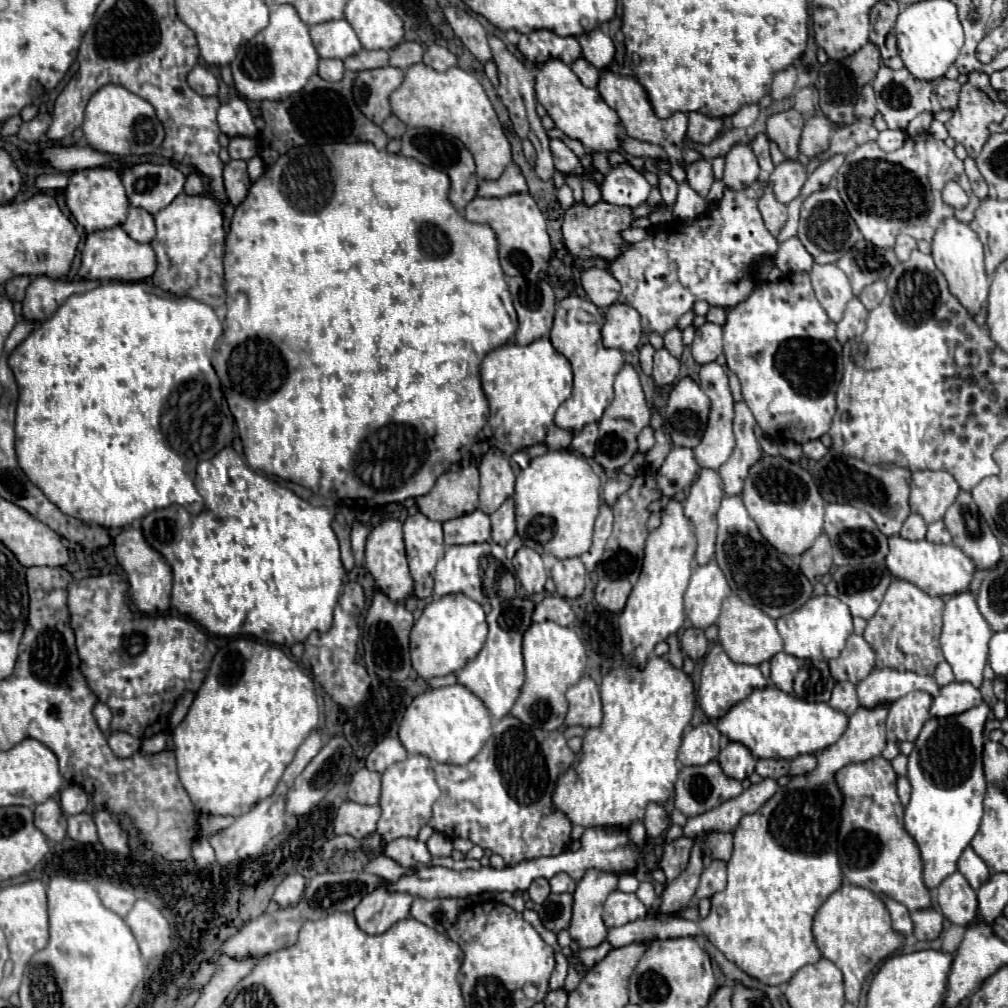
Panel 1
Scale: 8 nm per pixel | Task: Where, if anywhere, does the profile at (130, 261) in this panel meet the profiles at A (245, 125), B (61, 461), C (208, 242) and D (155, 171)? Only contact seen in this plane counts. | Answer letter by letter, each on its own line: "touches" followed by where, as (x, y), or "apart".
A: apart
B: touches (130, 282)
C: touches (156, 259)
D: apart

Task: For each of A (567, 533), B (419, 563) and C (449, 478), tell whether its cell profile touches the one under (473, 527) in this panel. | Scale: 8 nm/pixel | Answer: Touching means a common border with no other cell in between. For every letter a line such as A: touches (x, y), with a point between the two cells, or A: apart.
A: apart
B: touches (443, 536)
C: touches (457, 516)

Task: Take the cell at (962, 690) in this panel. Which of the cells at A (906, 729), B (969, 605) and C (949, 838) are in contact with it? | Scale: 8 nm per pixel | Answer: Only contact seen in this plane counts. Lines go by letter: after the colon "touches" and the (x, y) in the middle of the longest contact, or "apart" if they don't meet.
A: touches (929, 707)
B: touches (968, 683)
C: touches (957, 714)

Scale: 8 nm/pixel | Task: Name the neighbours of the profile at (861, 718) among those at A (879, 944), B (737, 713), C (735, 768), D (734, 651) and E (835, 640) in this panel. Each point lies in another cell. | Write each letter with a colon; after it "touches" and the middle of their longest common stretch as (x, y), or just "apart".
A: touches (814, 916)
B: touches (836, 740)
C: apart
D: apart
E: apart

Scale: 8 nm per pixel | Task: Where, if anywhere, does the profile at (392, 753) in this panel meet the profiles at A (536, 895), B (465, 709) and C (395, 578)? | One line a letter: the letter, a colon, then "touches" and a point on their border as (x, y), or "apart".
A: apart
B: touches (404, 747)
C: apart

